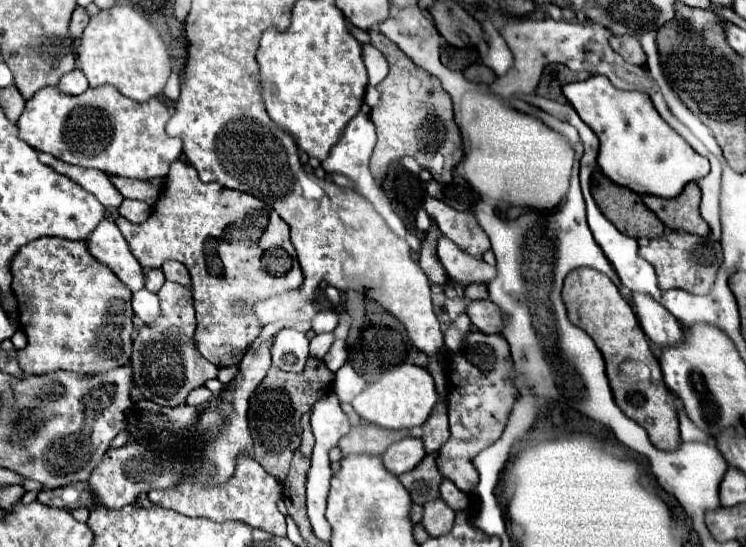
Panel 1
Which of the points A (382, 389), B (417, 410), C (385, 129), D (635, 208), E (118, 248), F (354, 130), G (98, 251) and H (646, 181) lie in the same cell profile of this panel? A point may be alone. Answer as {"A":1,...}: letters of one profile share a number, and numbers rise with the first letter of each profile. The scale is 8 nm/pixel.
{"A":1,"B":1,"C":2,"D":3,"E":4,"F":5,"G":4,"H":6}

